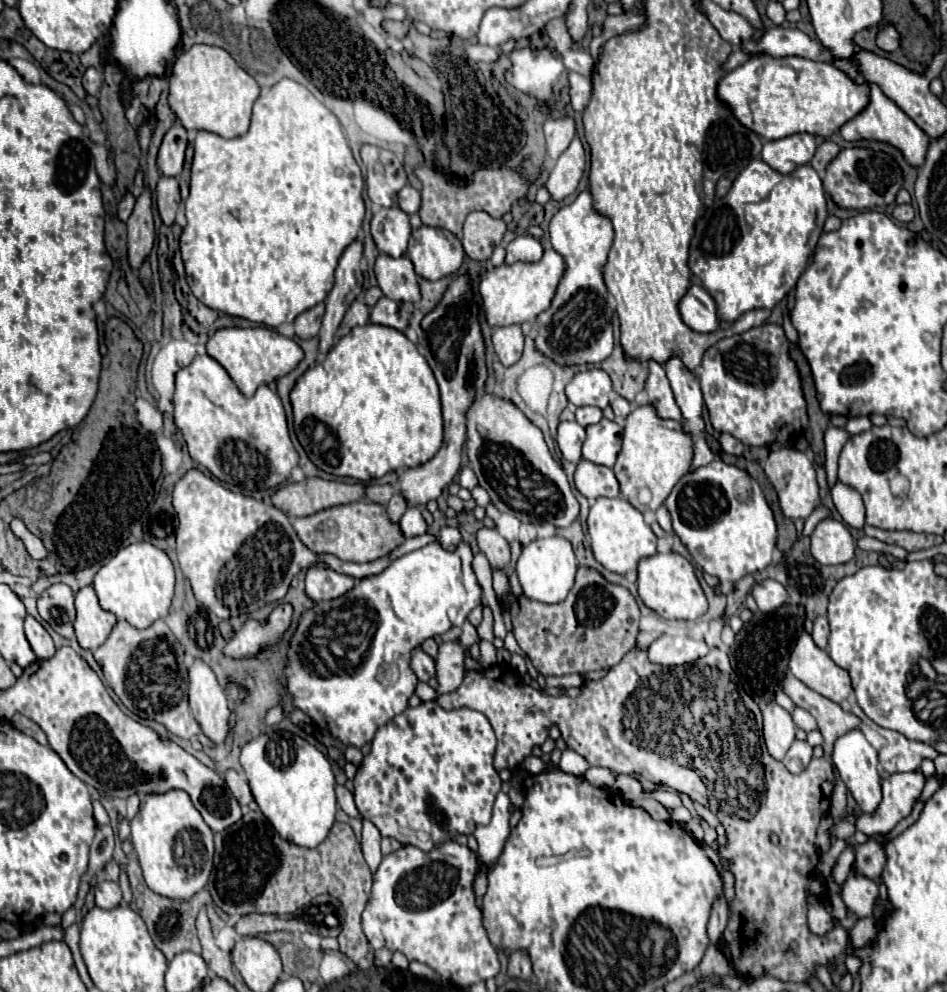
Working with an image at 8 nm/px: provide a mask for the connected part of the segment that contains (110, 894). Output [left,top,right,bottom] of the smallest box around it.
[96,880,122,910]

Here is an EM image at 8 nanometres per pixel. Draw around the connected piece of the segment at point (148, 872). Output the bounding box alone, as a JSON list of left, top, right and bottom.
[130,790,214,900]

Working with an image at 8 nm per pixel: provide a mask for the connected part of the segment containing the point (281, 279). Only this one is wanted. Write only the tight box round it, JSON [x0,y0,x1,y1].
[180,80,366,328]

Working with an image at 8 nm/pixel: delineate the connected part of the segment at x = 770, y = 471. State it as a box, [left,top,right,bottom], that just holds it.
[764,448,818,520]

